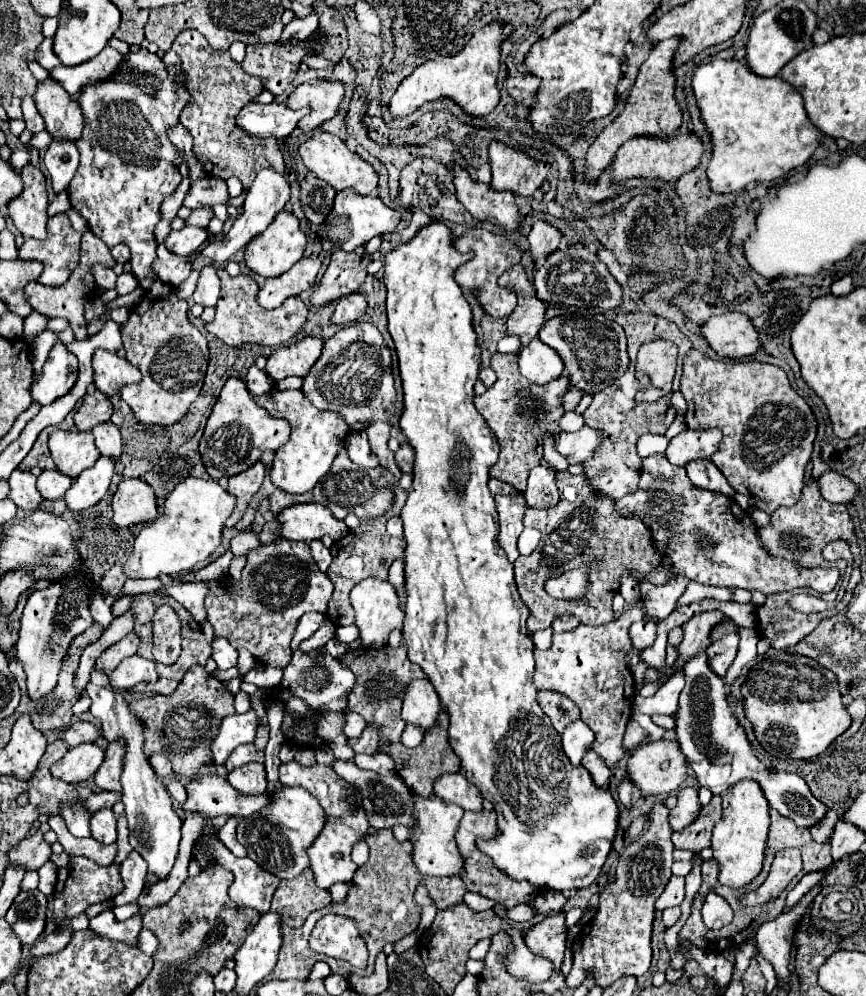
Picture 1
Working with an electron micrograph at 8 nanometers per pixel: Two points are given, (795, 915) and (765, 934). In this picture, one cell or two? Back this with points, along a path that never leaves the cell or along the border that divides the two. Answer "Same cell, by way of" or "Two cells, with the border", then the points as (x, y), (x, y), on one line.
Same cell, by way of (773, 935)

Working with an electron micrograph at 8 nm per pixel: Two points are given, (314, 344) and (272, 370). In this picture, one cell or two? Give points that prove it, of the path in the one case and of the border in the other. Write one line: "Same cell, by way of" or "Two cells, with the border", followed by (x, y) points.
Same cell, by way of (295, 363)

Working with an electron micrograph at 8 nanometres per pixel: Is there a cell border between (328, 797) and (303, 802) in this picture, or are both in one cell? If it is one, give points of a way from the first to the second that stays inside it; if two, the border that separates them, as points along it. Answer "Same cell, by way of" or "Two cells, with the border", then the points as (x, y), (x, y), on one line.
Two cells, with the border (279, 784), (285, 786), (299, 785), (307, 790), (311, 796), (314, 796), (325, 811), (326, 822), (324, 828), (306, 851), (310, 862), (309, 867)

